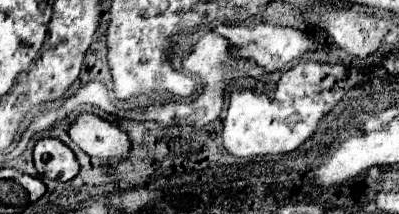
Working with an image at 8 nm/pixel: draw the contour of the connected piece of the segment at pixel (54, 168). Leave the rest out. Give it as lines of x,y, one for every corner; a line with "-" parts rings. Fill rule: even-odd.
41,139
33,151
35,169
55,181
71,181
79,173
75,153
59,139

